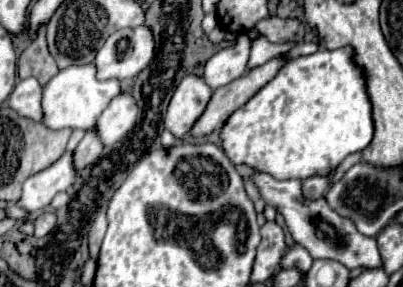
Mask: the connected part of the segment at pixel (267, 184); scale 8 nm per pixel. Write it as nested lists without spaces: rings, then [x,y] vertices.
[[[255,172],[253,182],[257,184],[257,188],[259,188],[261,196],[265,198],[265,202],[271,204],[273,208],[279,208],[279,212],[285,218],[285,226],[291,232],[293,240],[297,244],[301,244],[303,248],[307,248],[313,258],[337,260],[349,270],[353,270],[353,268],[373,270],[373,268],[383,266],[379,250],[377,250],[377,240],[371,238],[371,236],[359,234],[351,220],[341,218],[339,214],[335,214],[327,206],[325,198],[319,198],[319,200],[313,200],[313,202],[303,200],[303,196],[301,196],[301,180],[275,180],[269,174]]]

